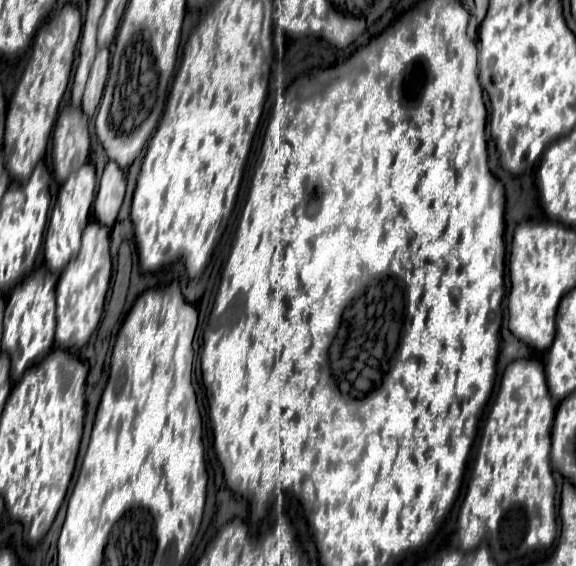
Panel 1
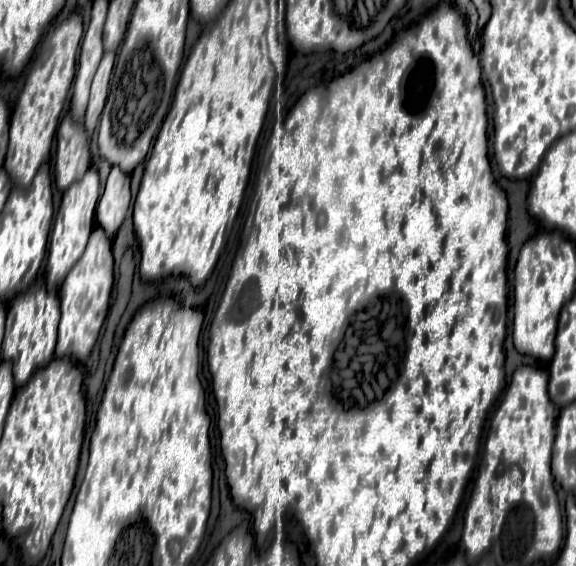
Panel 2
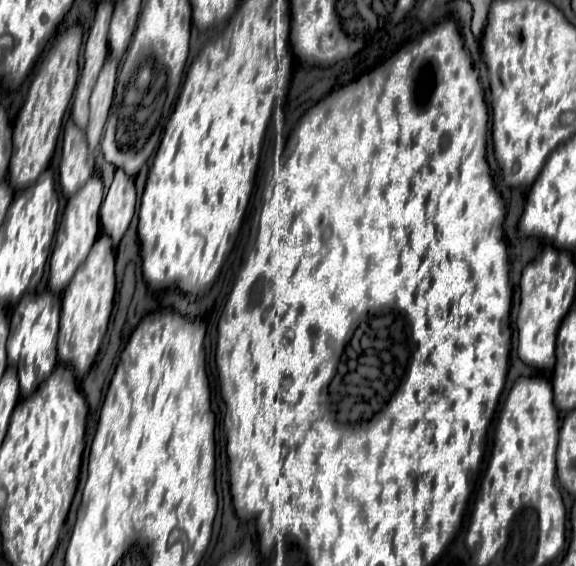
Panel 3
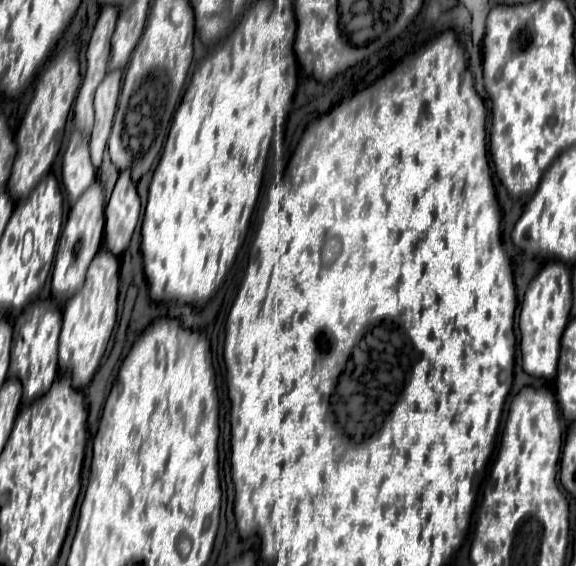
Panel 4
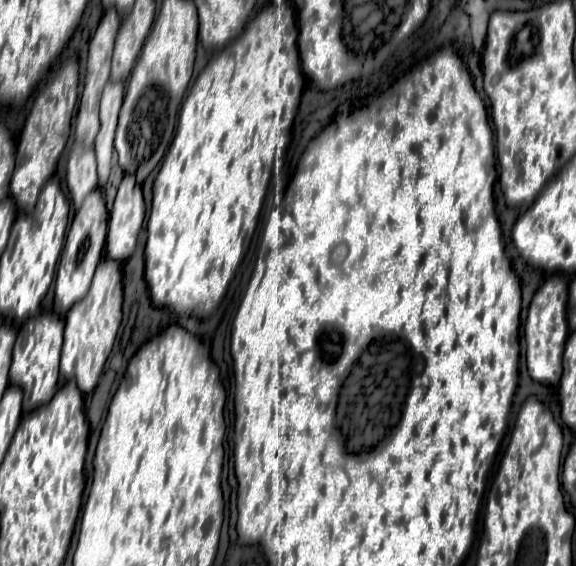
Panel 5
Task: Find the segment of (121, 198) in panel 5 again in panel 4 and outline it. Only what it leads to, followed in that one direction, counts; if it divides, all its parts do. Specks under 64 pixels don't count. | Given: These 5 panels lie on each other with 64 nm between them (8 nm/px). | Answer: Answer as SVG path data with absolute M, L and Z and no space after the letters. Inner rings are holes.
M120 172L104 216L104 244L114 256L120 256L126 250L140 216L140 198L136 194L136 184L132 182L130 172Z

